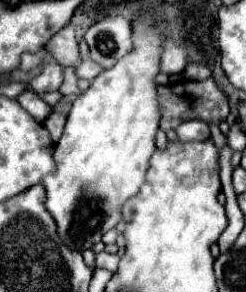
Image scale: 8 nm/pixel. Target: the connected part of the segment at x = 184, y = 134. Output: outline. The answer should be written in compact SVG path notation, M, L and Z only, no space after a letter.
M185 121L175 131L177 131L179 141L183 141L183 143L189 143L189 141L207 141L211 137L209 125L203 123L203 121Z

